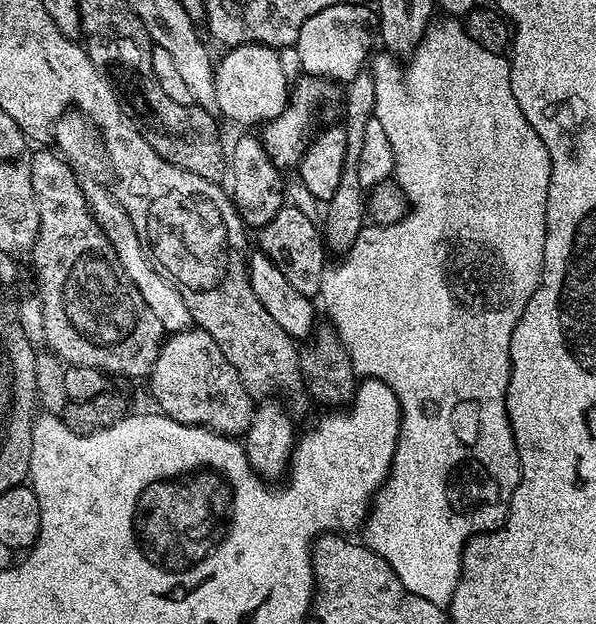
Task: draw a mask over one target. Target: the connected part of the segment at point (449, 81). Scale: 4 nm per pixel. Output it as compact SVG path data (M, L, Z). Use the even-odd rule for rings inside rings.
M447 16L442 19L444 22L436 21L427 28L427 33L423 35L419 45L416 46L414 54L406 59L407 71L404 72L399 67L400 59L392 56L390 53L376 53L370 59L369 71L375 81L376 86L376 104L374 117L381 120L381 128L385 128L385 136L389 136L389 145L393 148L393 160L395 161L395 172L393 180L405 192L407 204L410 209L407 215L399 222L394 222L392 226L377 226L367 224L363 230L353 241L352 246L345 253L343 263L339 266L339 271L336 272L335 278L331 276L324 277L321 298L327 301L327 314L330 325L333 327L336 334L339 335L339 340L345 352L349 356L349 360L353 364L356 375L360 379L376 378L384 382L393 390L399 401L399 411L401 412L401 424L399 425L399 439L397 440L397 448L393 452L393 460L391 461L391 471L388 472L387 478L383 485L379 487L379 491L375 497L371 499L371 509L367 512L367 521L365 523L365 531L367 530L367 538L365 537L365 545L373 551L377 556L381 556L389 564L389 568L393 568L393 572L397 576L397 580L401 580L401 584L405 584L405 588L409 592L413 592L417 596L421 596L425 600L429 600L433 604L444 608L450 607L451 597L459 583L459 573L463 570L463 549L466 548L470 538L477 534L489 534L492 530L499 529L504 520L507 518L507 509L511 506L511 494L519 487L519 457L517 456L517 444L515 437L511 431L511 421L507 415L507 389L509 388L509 376L511 375L511 337L513 336L513 328L517 328L517 320L521 320L521 312L525 312L525 304L529 304L529 300L533 296L533 292L537 292L539 287L539 279L543 277L543 261L545 260L545 232L547 231L547 193L549 192L549 184L551 183L551 161L547 155L545 144L541 144L541 136L537 136L537 132L533 132L533 128L529 124L529 120L525 120L525 116L521 112L521 108L517 104L517 100L513 96L513 88L511 87L511 63L503 54L494 54L485 48L481 48L481 44L477 44L477 40L473 40L465 29L462 21L456 20L454 17Z

